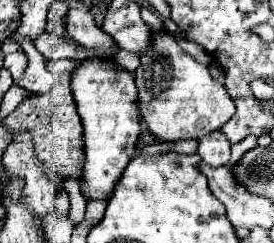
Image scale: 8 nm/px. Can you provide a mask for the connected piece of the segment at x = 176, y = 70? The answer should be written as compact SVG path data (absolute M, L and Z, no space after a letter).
M155 32L153 36L153 46L149 52L141 56L141 68L135 70L137 76L137 102L139 102L139 112L143 122L147 124L149 132L155 136L155 142L177 142L185 138L199 138L203 134L211 134L219 130L233 114L235 114L235 104L227 90L215 82L209 74L209 68L205 64L199 64L193 60L189 54L185 54L179 44L173 40L171 34L159 34Z

